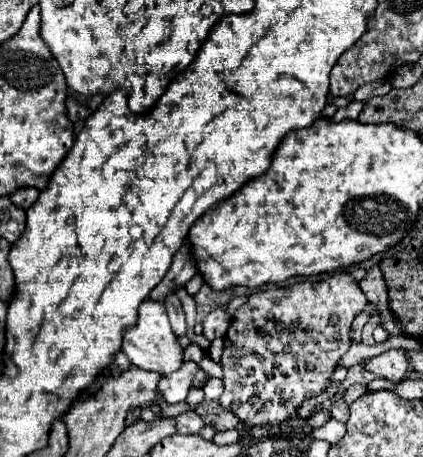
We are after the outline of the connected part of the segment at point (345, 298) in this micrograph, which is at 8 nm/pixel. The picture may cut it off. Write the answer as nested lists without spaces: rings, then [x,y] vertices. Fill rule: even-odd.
[[[347,271],[333,273],[315,283],[303,281],[249,295],[235,311],[223,339],[225,391],[221,405],[249,427],[281,423],[297,415],[297,407],[305,399],[323,393],[339,357],[351,345],[351,323],[365,305],[365,293]]]

